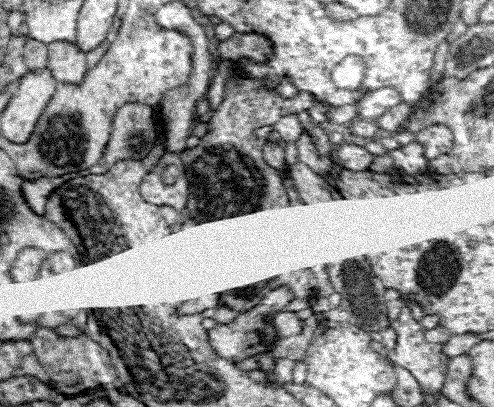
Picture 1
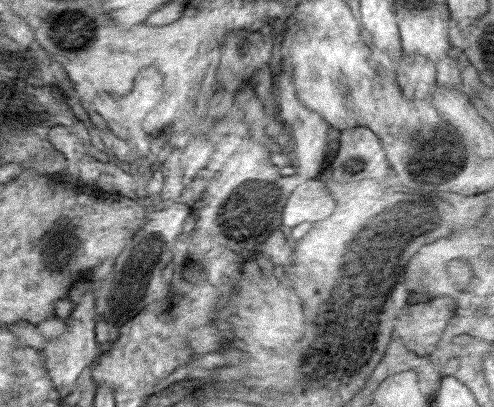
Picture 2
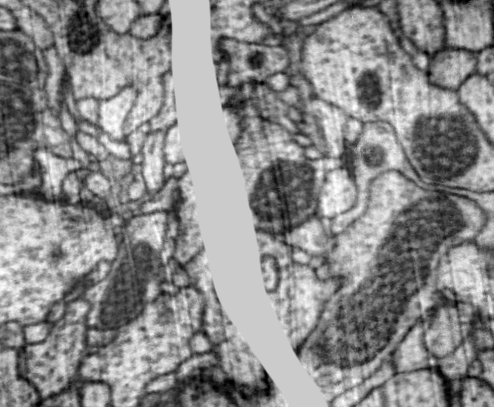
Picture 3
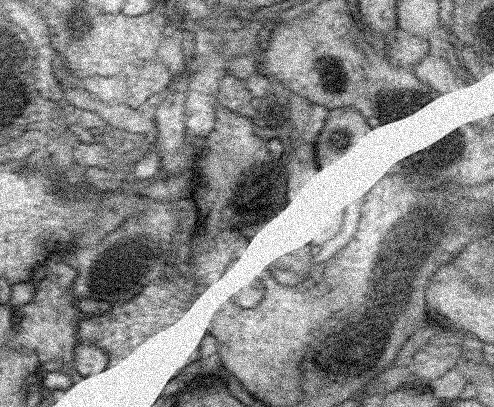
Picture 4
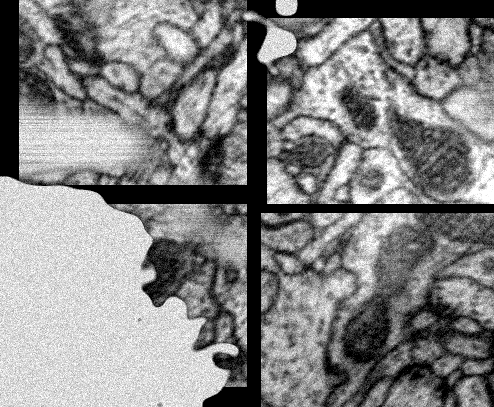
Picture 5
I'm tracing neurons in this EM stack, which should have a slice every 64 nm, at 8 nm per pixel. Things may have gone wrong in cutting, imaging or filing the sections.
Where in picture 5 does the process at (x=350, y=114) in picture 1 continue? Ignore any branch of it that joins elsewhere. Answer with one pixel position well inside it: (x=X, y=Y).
(x=119, y=75)

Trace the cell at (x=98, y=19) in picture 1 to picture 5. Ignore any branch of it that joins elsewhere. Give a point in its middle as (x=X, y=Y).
(x=400, y=22)

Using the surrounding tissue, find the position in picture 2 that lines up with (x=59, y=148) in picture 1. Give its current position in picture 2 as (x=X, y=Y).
(x=440, y=169)

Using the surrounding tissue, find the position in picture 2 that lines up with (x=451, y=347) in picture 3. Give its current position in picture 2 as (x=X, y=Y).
(x=430, y=346)

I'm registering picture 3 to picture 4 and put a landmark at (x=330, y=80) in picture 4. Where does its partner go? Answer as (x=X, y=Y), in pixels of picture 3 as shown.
(x=364, y=92)

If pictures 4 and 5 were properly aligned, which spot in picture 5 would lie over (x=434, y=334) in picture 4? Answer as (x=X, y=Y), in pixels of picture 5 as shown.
(x=434, y=321)

